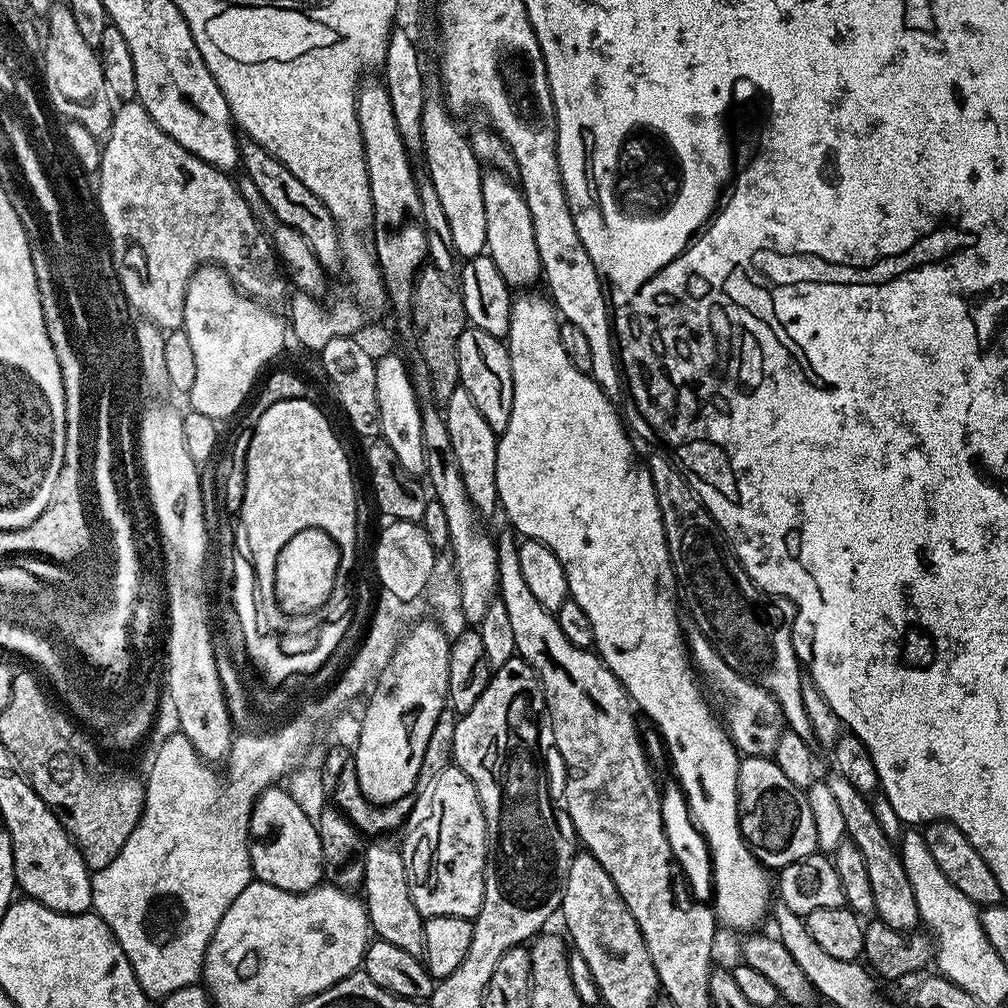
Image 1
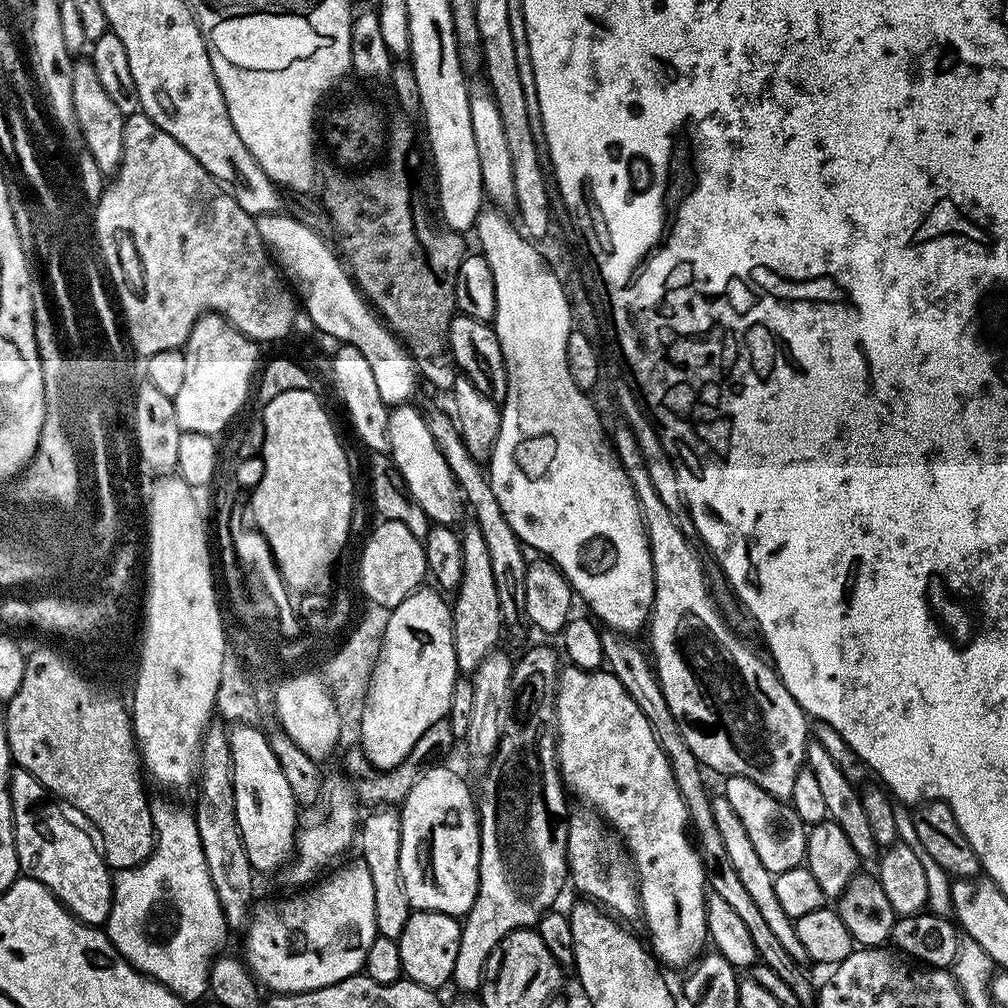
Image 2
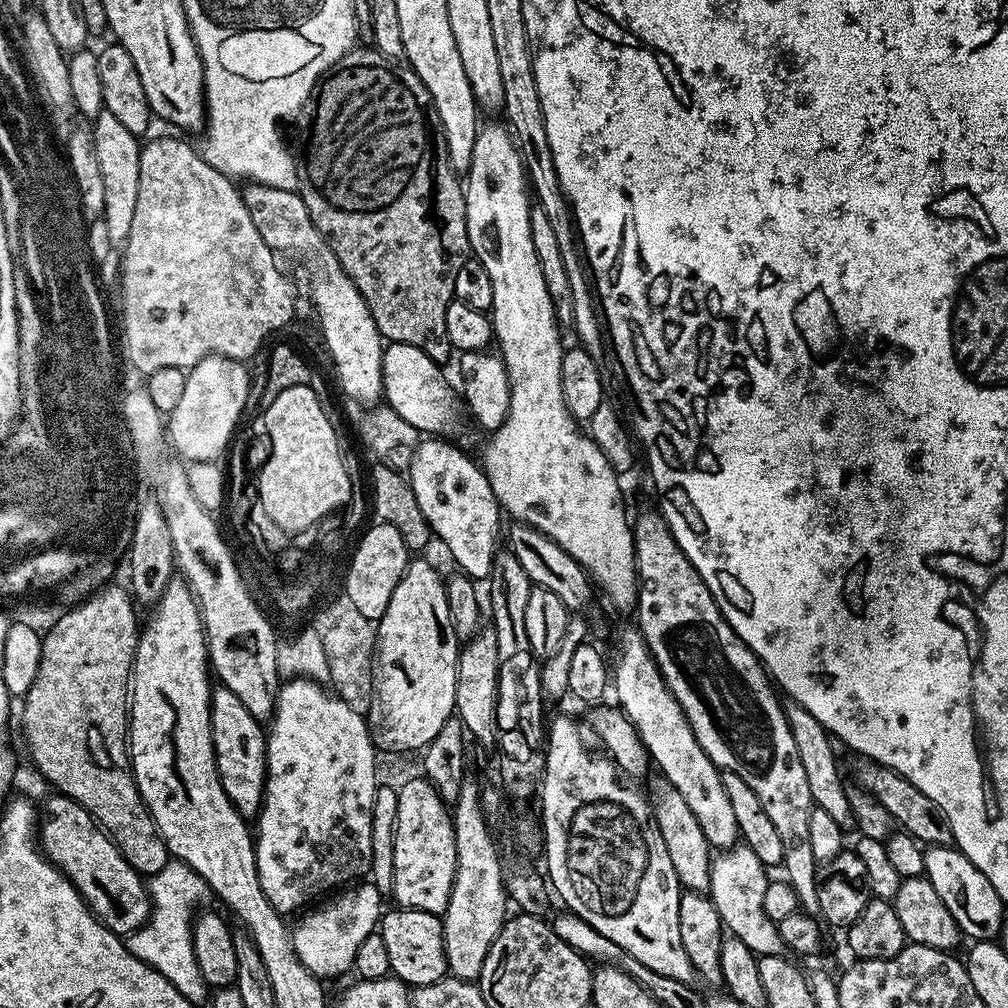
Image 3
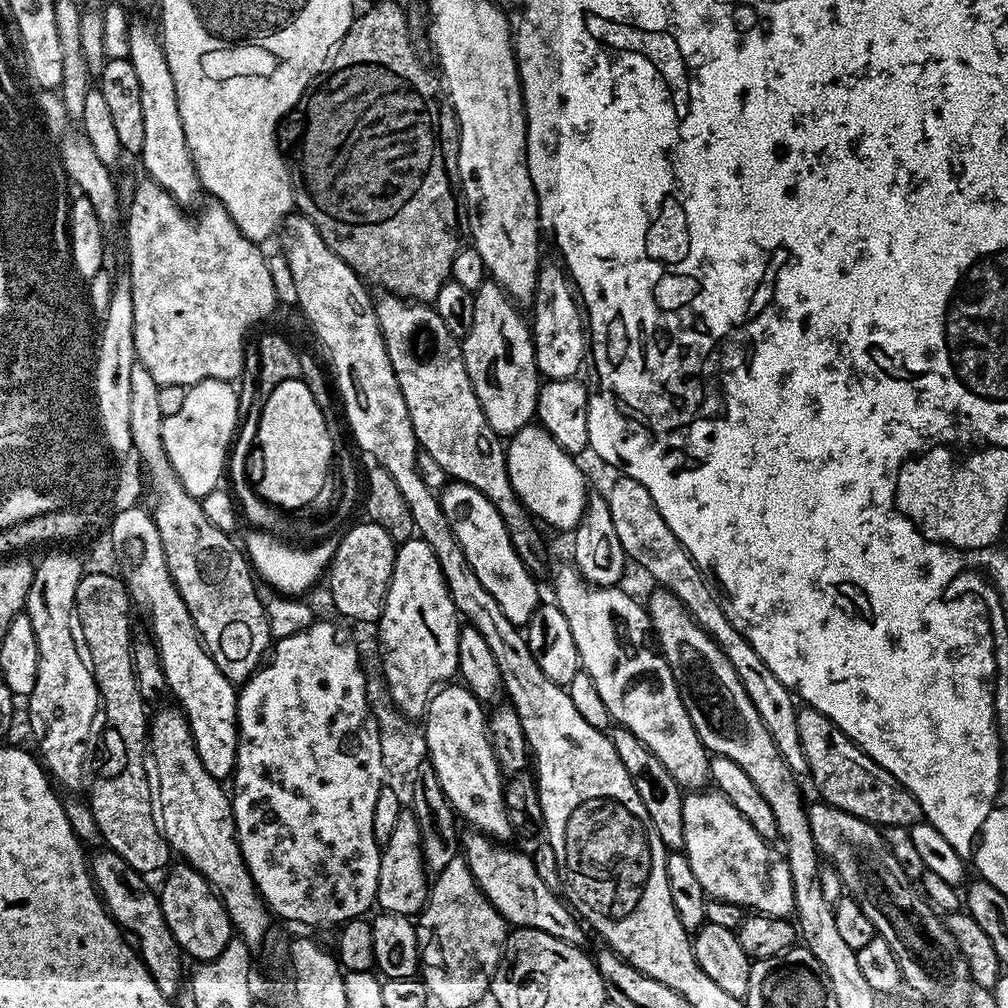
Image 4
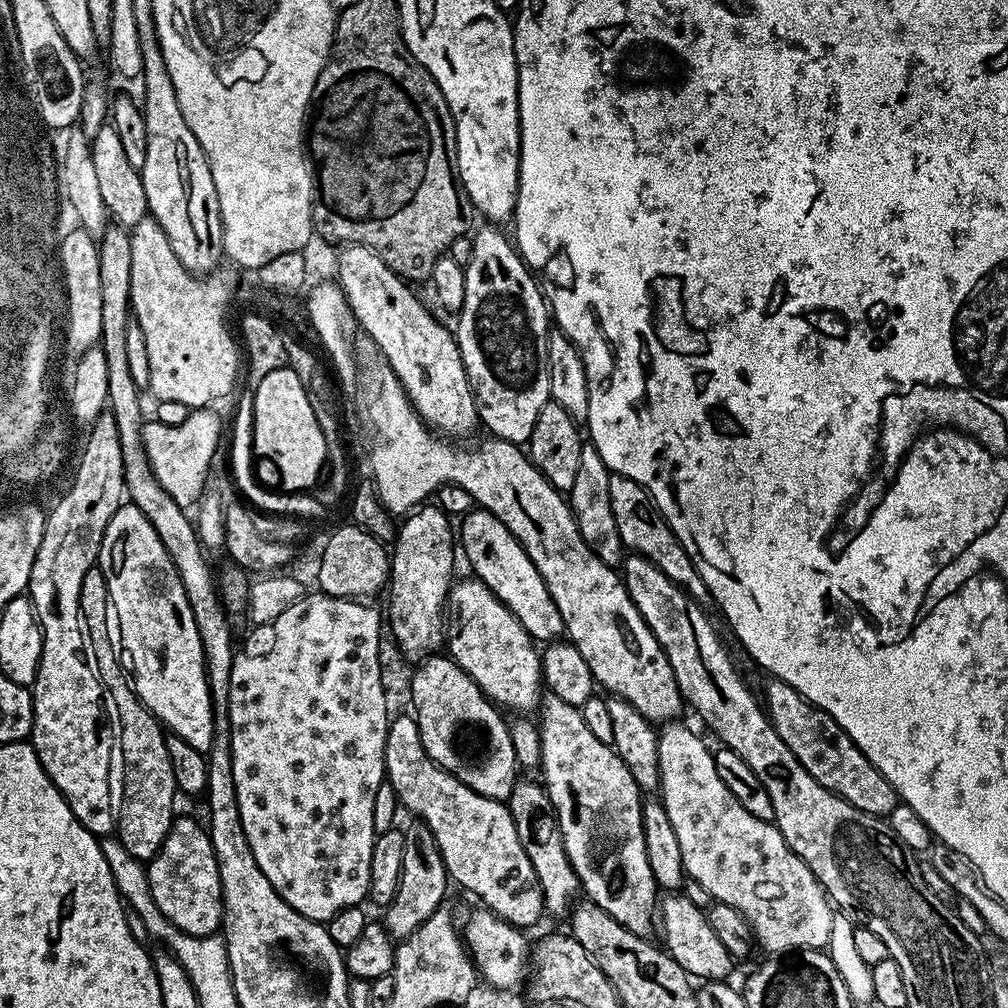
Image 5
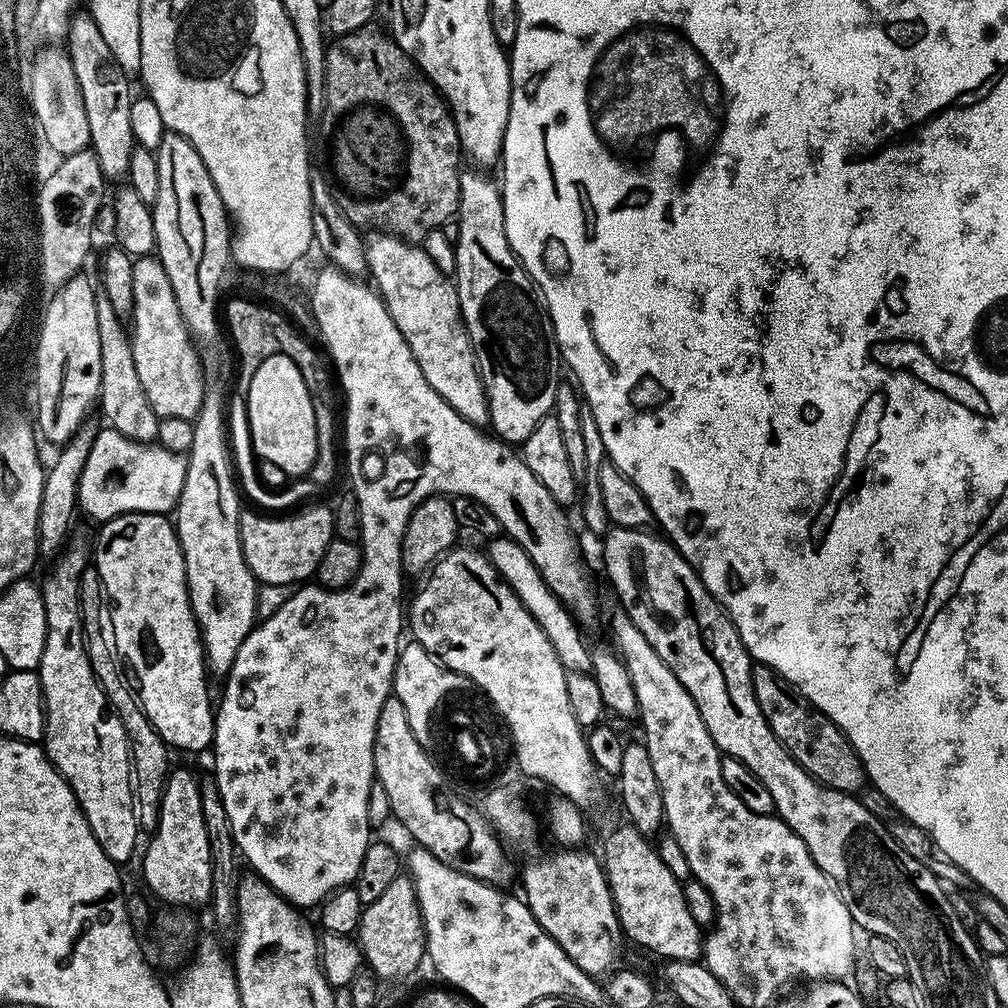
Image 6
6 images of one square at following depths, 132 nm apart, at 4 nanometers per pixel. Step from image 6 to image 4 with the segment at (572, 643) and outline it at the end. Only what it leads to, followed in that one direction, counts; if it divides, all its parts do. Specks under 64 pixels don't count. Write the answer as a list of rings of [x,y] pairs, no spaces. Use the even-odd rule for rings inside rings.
[[[449,482],[439,493],[440,505],[454,530],[454,538],[466,550],[466,562],[474,566],[474,574],[478,574],[478,582],[494,594],[494,602],[502,606],[502,614],[510,618],[510,622],[517,626],[527,626],[534,610],[540,607],[542,597],[540,588],[536,585],[537,577],[518,558],[514,546],[510,542],[508,527],[498,510],[474,486]]]

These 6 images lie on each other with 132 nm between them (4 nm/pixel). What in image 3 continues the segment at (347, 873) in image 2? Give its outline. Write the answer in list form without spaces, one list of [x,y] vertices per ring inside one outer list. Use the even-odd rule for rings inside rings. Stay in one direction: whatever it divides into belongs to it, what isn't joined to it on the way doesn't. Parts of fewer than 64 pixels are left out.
[[[360,882],[337,891],[331,898],[316,906],[321,908],[313,907],[305,911],[299,917],[301,920],[297,922],[296,928],[294,924],[290,932],[292,946],[302,966],[306,966],[306,970],[321,978],[340,976],[347,968],[349,971],[355,965],[358,946],[366,942],[371,932],[377,931],[382,915],[380,903],[382,897],[375,884]]]

